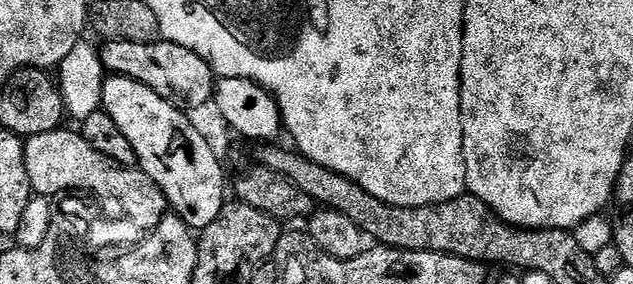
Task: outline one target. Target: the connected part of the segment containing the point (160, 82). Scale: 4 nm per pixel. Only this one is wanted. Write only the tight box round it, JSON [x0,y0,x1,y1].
[99,39,215,111]

